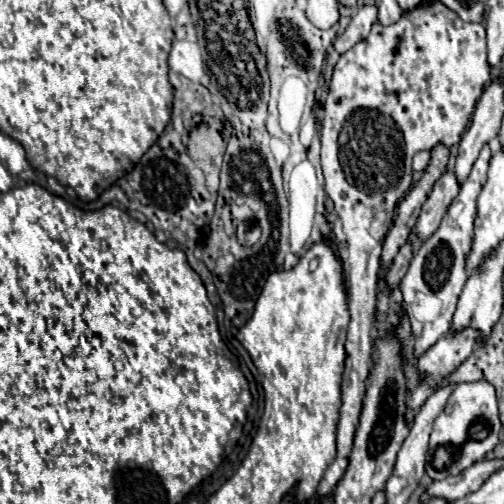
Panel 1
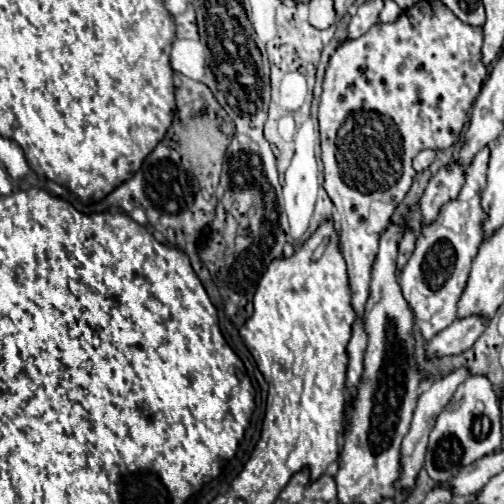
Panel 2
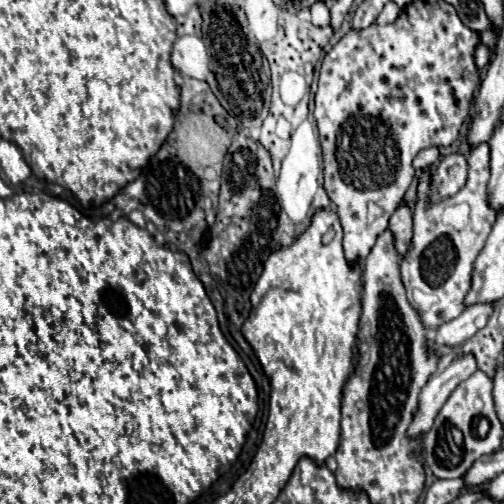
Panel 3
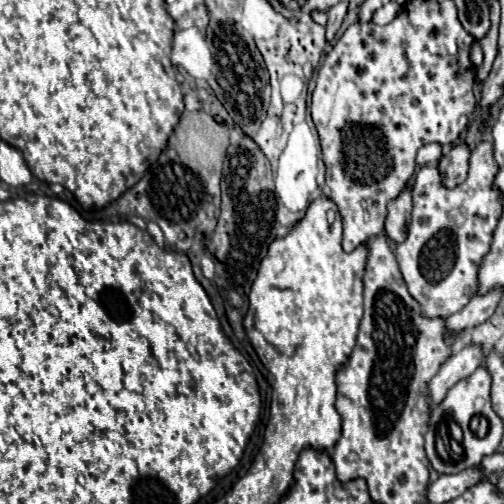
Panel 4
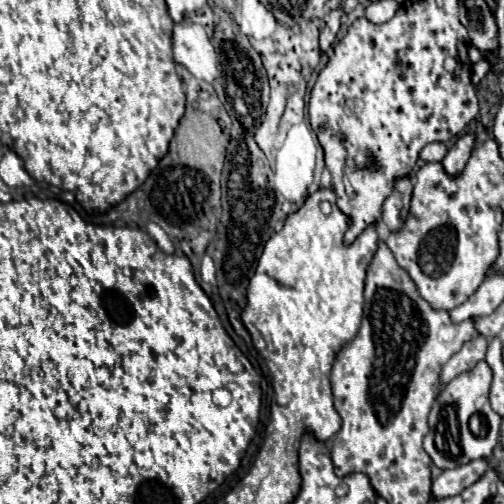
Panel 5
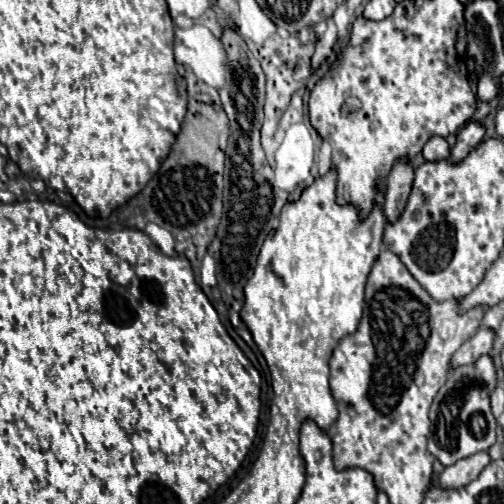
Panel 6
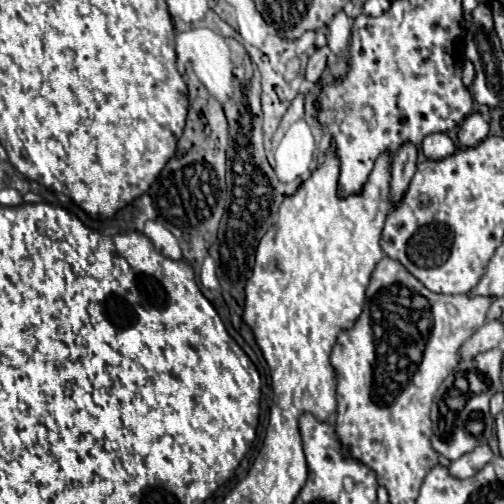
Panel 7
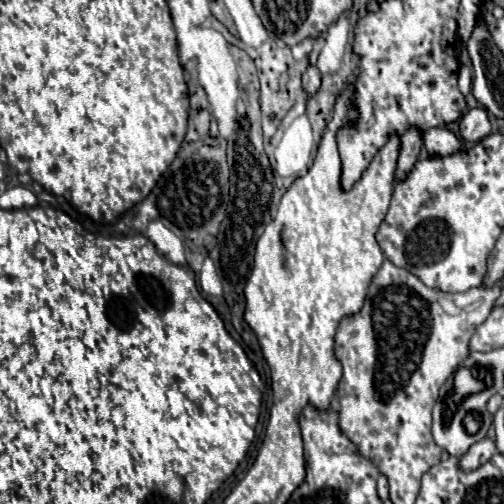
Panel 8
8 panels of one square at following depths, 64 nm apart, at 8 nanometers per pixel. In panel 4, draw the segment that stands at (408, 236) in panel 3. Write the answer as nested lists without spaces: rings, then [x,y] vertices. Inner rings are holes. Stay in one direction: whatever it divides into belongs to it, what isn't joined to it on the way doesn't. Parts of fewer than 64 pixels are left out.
[[[404,188],[402,194],[388,204],[386,234],[392,242],[400,244],[400,240],[408,236],[408,216],[410,214],[412,214],[412,194],[410,194],[410,188]]]

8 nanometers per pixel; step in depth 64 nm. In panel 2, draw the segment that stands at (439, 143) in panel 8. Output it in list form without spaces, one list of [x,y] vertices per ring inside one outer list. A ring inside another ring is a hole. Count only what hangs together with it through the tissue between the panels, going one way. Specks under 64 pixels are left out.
[[[422,150],[416,158],[414,158],[414,170],[420,172],[420,170],[426,170],[436,158],[436,152],[434,150]]]

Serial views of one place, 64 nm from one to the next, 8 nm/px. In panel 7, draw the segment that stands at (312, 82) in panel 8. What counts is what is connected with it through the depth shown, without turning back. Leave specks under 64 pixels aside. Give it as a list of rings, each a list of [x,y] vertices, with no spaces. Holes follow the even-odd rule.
[[[324,46],[324,48],[318,48],[318,50],[314,52],[314,56],[308,60],[306,78],[308,78],[310,82],[318,82],[318,80],[320,80],[322,72],[324,72],[324,68],[326,68],[326,54],[328,54],[328,48]]]

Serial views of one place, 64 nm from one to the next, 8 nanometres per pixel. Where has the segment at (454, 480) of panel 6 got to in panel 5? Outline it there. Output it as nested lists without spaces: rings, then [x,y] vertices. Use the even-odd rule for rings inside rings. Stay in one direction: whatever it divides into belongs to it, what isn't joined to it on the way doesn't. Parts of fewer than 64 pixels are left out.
[[[474,460],[470,464],[464,464],[454,470],[444,470],[434,482],[432,482],[432,498],[442,500],[450,496],[458,496],[464,488],[472,486],[480,476],[488,470],[486,460]]]

